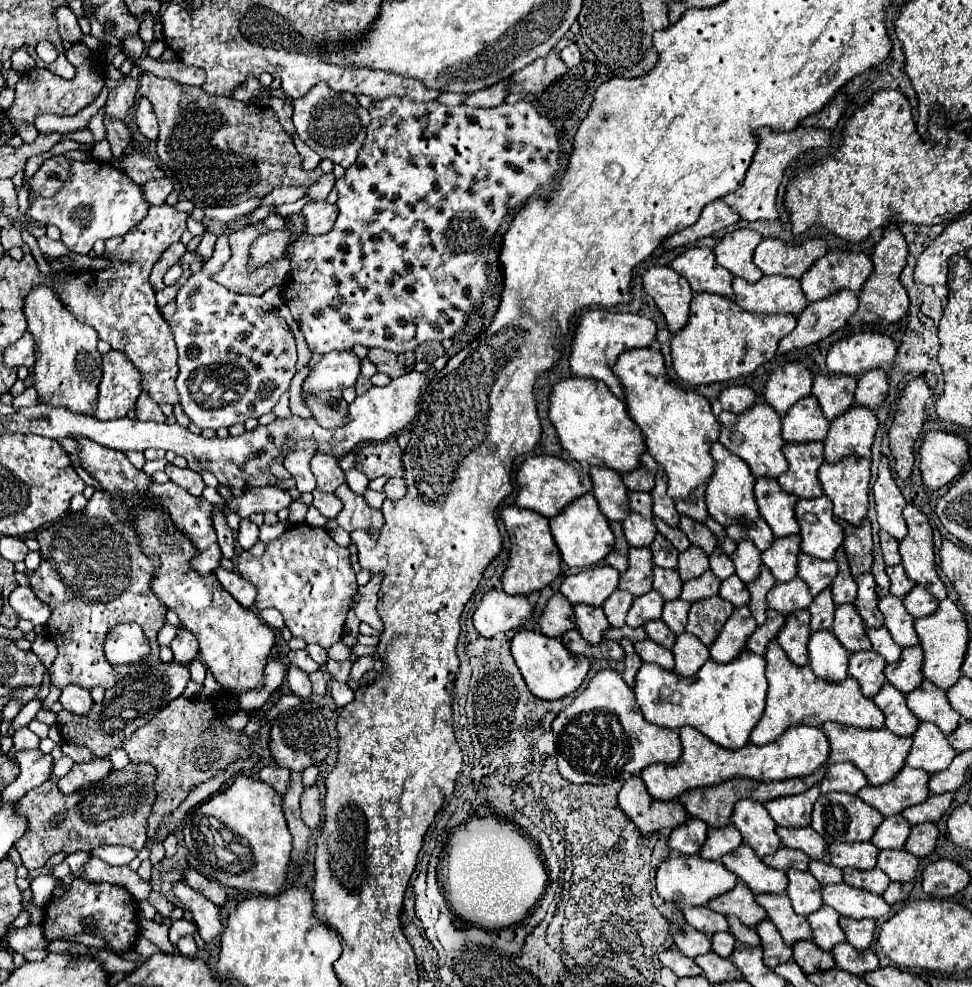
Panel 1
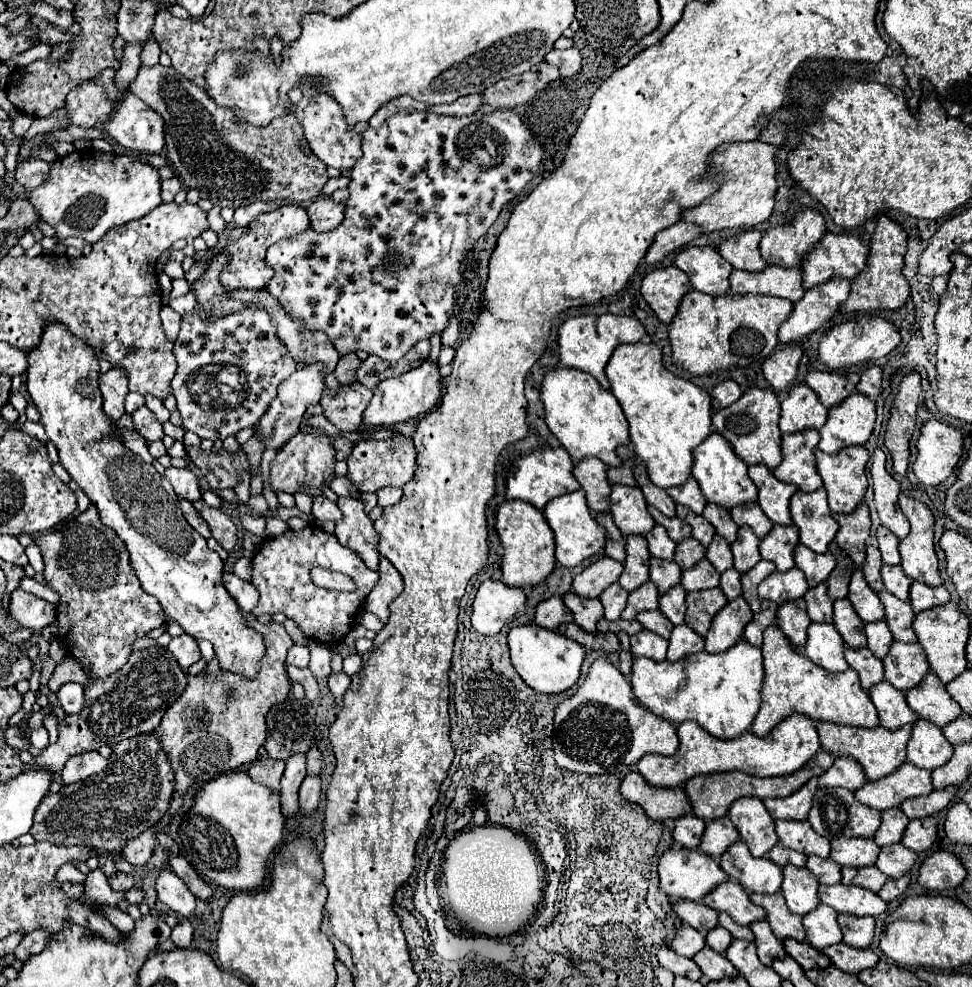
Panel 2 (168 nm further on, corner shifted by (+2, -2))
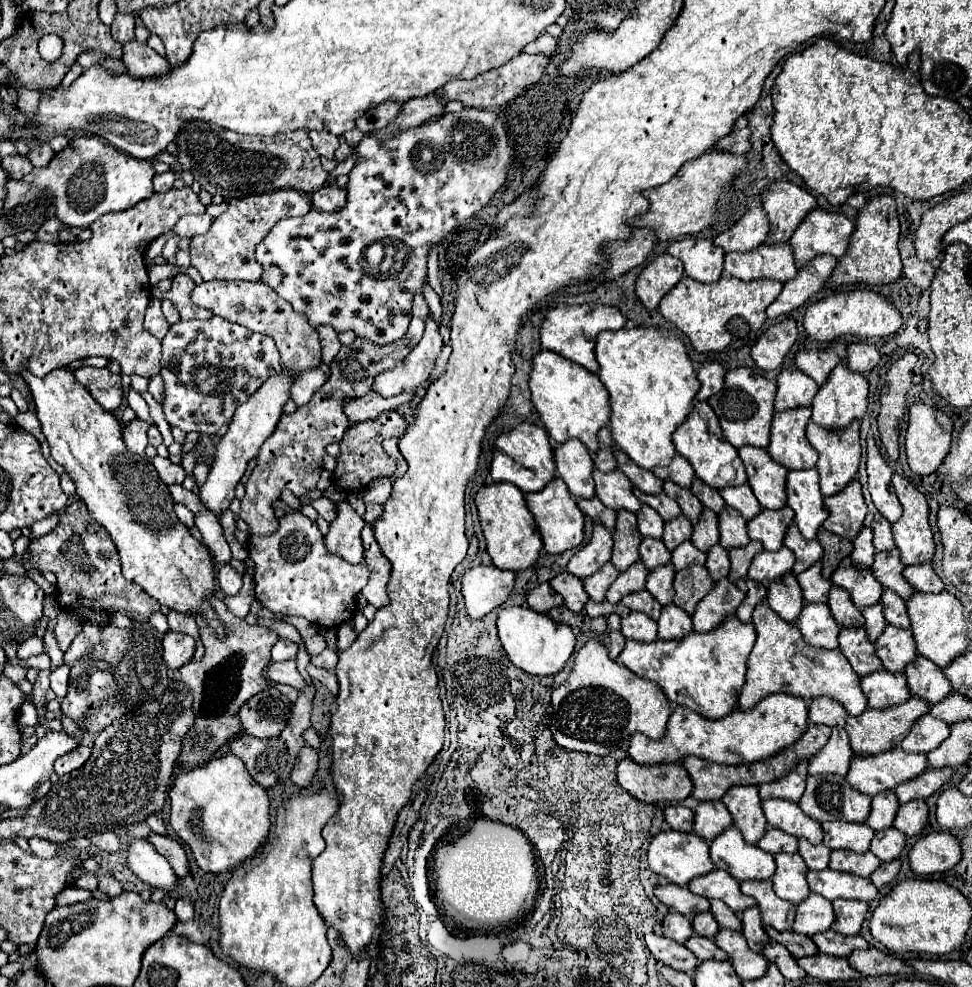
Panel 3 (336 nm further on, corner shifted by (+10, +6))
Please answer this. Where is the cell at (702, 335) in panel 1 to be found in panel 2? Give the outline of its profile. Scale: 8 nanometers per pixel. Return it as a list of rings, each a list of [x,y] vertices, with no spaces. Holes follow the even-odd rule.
[[[690,291],[684,295],[678,315],[670,323],[670,345],[672,345],[672,361],[682,371],[690,375],[702,377],[712,375],[716,371],[728,371],[732,367],[746,367],[754,361],[764,361],[772,355],[778,345],[778,327],[792,315],[792,303],[782,297],[766,297],[766,295],[722,295],[710,297],[706,293]]]

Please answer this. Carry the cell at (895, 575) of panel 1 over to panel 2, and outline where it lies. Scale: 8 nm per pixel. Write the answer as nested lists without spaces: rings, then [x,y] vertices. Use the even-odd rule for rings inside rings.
[[[884,565],[882,567],[882,579],[884,579],[884,585],[886,585],[886,591],[896,595],[898,599],[906,601],[908,599],[908,591],[910,591],[910,585],[912,585],[912,579],[904,575],[902,567],[900,565]]]

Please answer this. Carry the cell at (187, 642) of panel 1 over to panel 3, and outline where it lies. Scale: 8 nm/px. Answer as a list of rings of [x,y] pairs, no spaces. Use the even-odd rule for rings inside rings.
[[[168,631],[162,641],[164,647],[164,661],[168,669],[180,669],[188,661],[192,661],[194,655],[194,639],[184,633],[172,633]]]

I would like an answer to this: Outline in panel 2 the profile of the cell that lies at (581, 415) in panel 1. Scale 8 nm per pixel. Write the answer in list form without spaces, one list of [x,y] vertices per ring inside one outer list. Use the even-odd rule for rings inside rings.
[[[566,367],[554,369],[544,375],[540,399],[544,403],[548,429],[564,445],[572,461],[598,457],[608,467],[620,467],[620,457],[616,455],[616,447],[630,443],[628,421],[616,397],[610,391],[602,389],[592,375]]]

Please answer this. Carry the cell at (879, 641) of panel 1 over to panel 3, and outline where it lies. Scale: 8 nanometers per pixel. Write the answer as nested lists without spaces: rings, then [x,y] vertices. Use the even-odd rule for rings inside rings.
[[[880,603],[870,605],[870,607],[866,607],[862,611],[862,615],[866,619],[864,627],[866,627],[866,633],[868,633],[868,639],[870,641],[876,641],[880,637],[880,633],[884,631],[884,627],[886,627],[886,619],[884,619],[884,613],[882,613],[882,605]]]

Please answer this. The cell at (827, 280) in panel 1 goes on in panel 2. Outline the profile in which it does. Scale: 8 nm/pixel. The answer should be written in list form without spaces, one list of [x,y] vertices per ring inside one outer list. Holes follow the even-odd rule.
[[[826,233],[802,261],[804,289],[830,281],[834,275],[854,279],[868,261],[868,247],[856,235]]]

